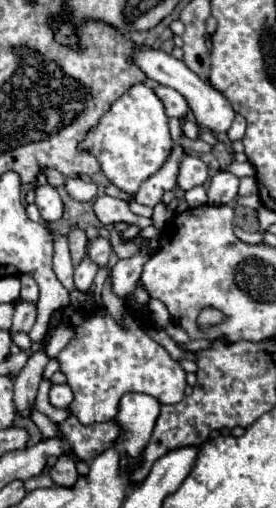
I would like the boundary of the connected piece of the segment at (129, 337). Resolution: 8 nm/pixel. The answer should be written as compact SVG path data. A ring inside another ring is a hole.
M125 308L121 322L117 322L111 314L99 316L89 312L85 314L83 324L75 328L75 336L69 344L57 354L59 370L67 376L67 384L73 390L69 410L81 424L89 426L113 420L121 396L129 392L149 394L161 404L177 404L183 400L187 372L147 334L147 326L151 326L151 320L143 310Z

